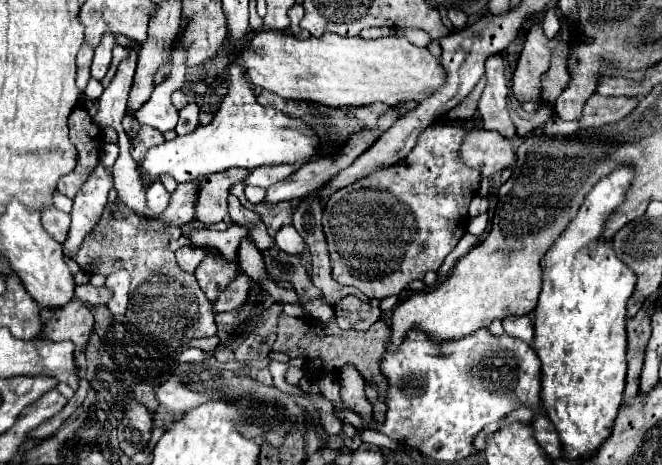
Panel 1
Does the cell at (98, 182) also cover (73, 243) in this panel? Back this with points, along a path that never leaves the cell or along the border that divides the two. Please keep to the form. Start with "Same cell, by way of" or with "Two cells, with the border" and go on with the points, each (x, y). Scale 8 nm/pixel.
Same cell, by way of (97, 198), (79, 216)

